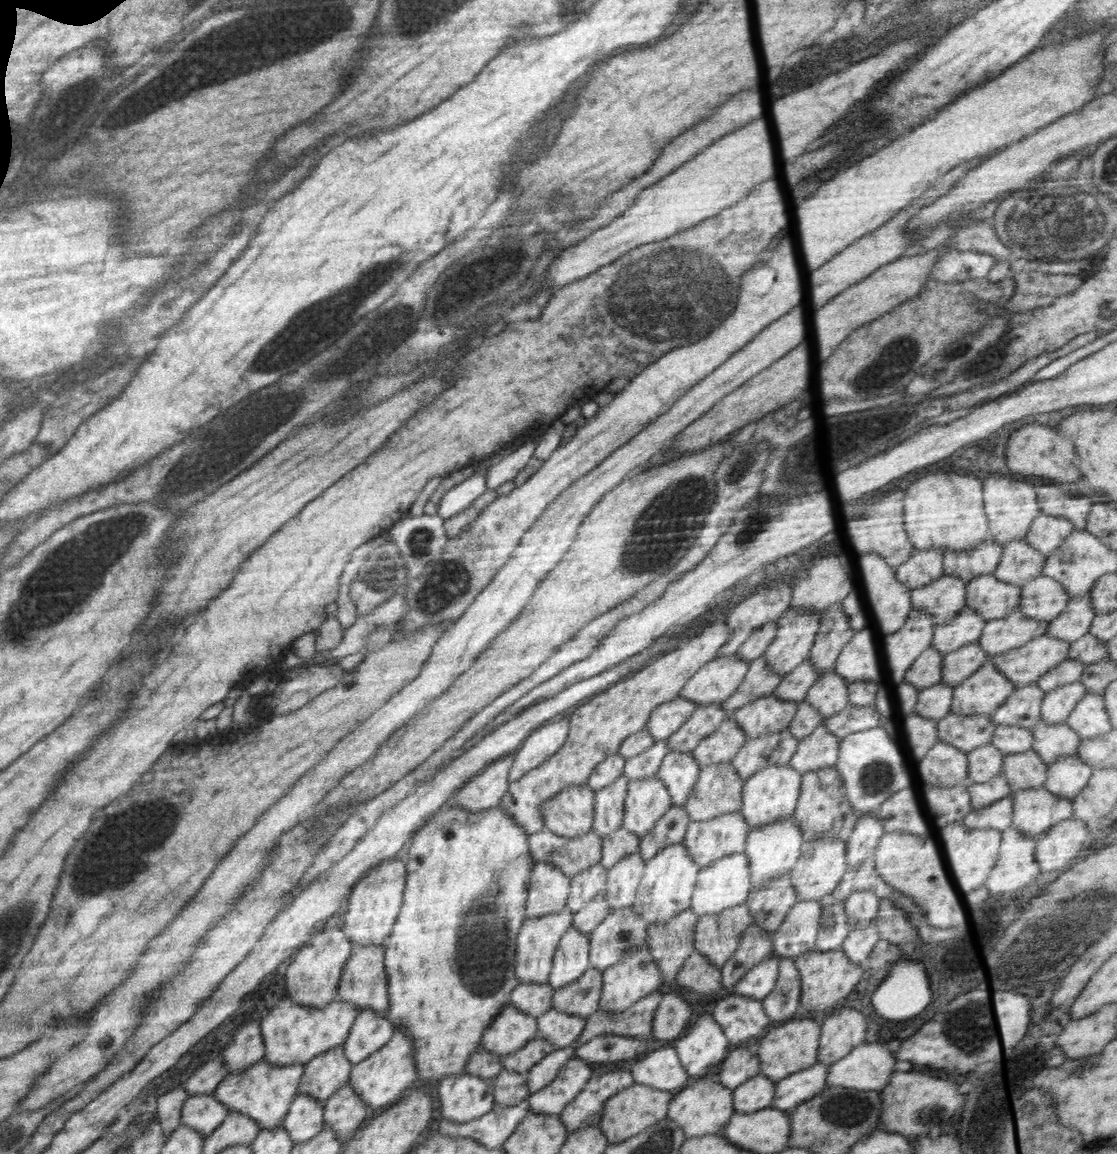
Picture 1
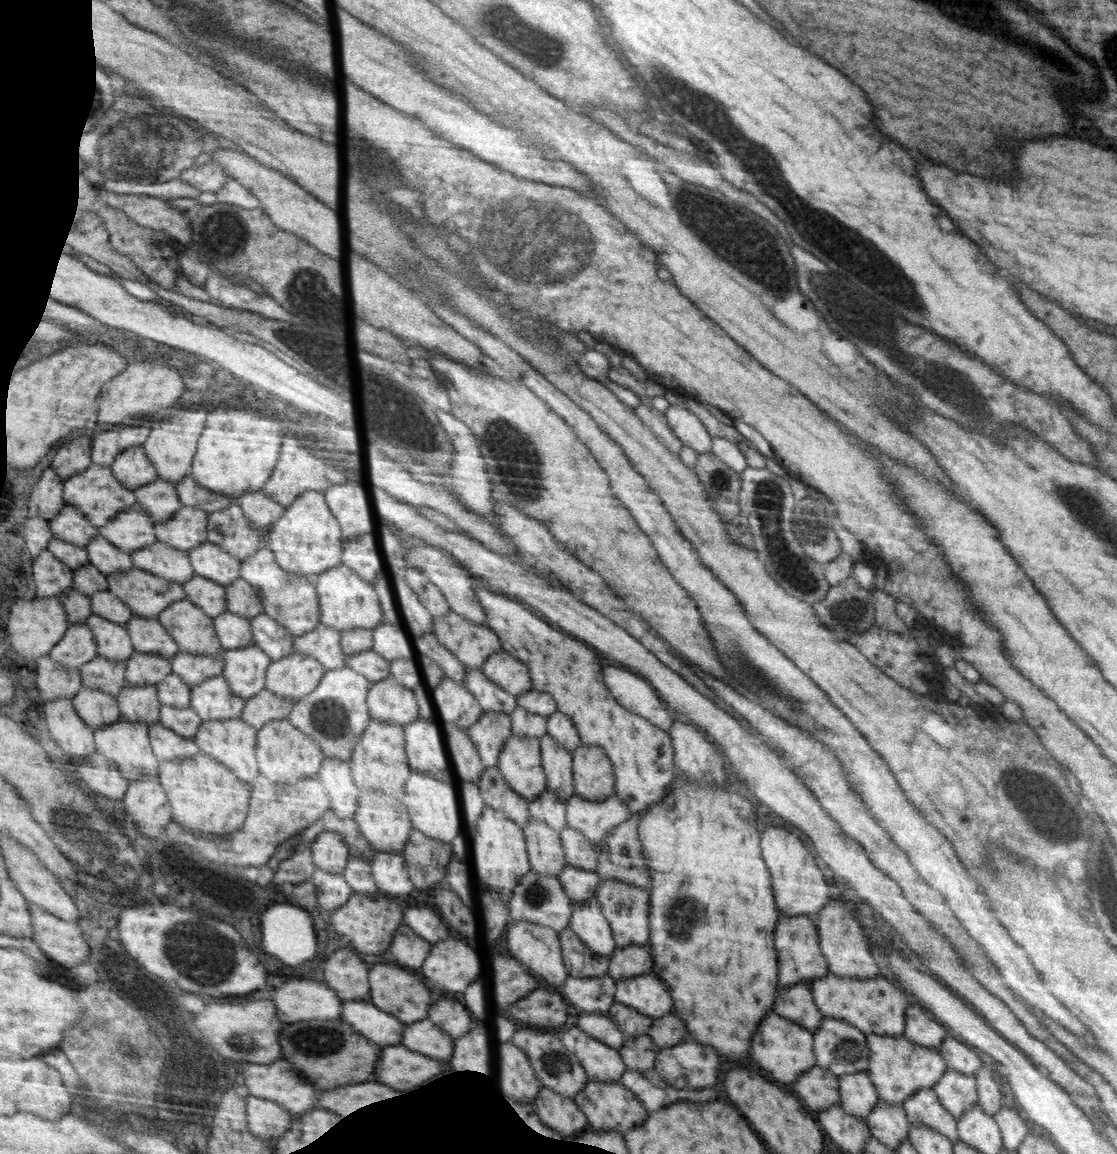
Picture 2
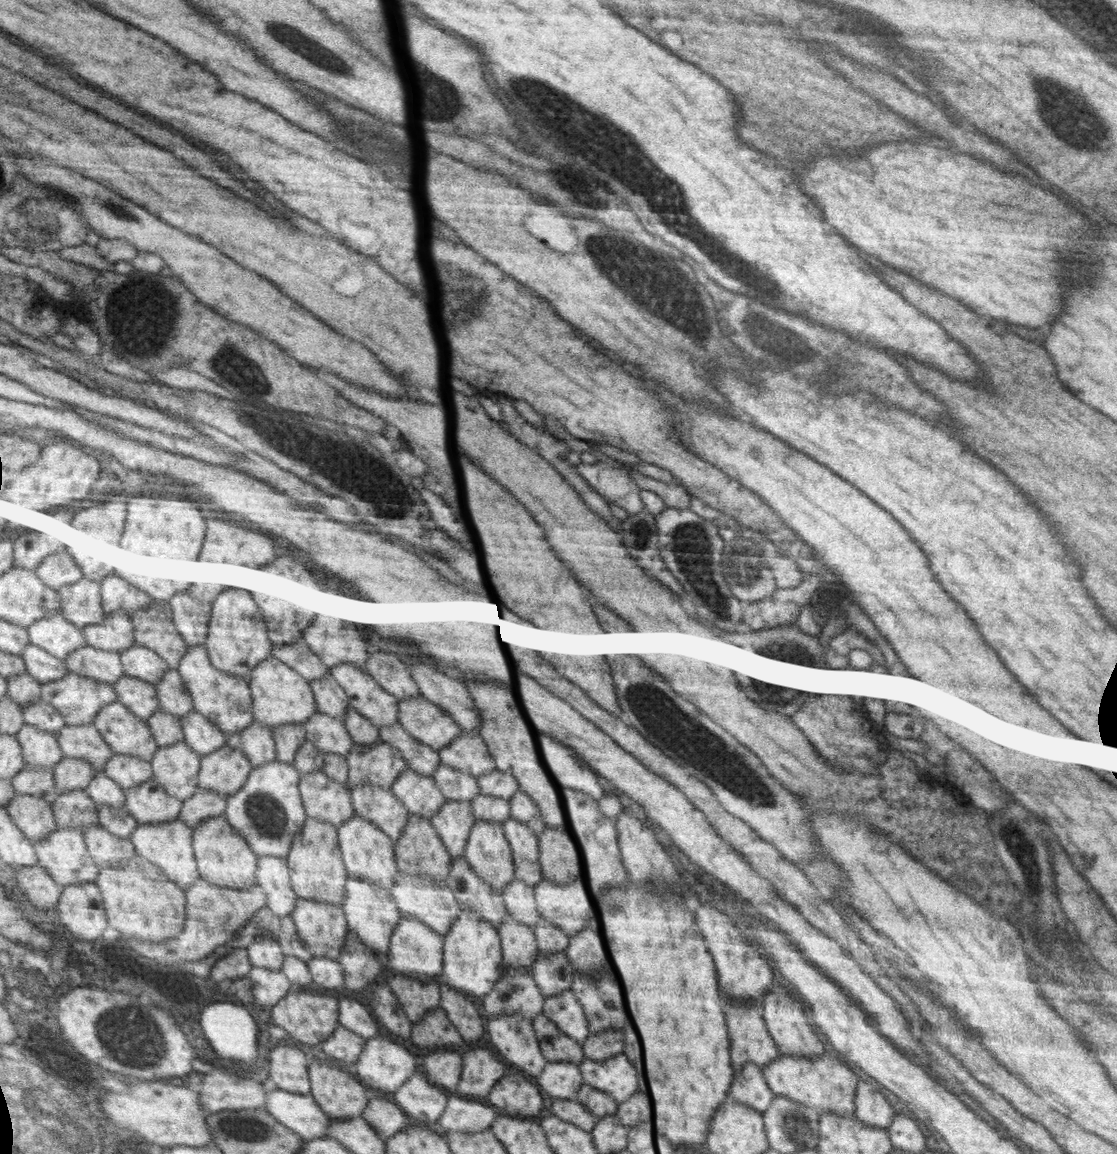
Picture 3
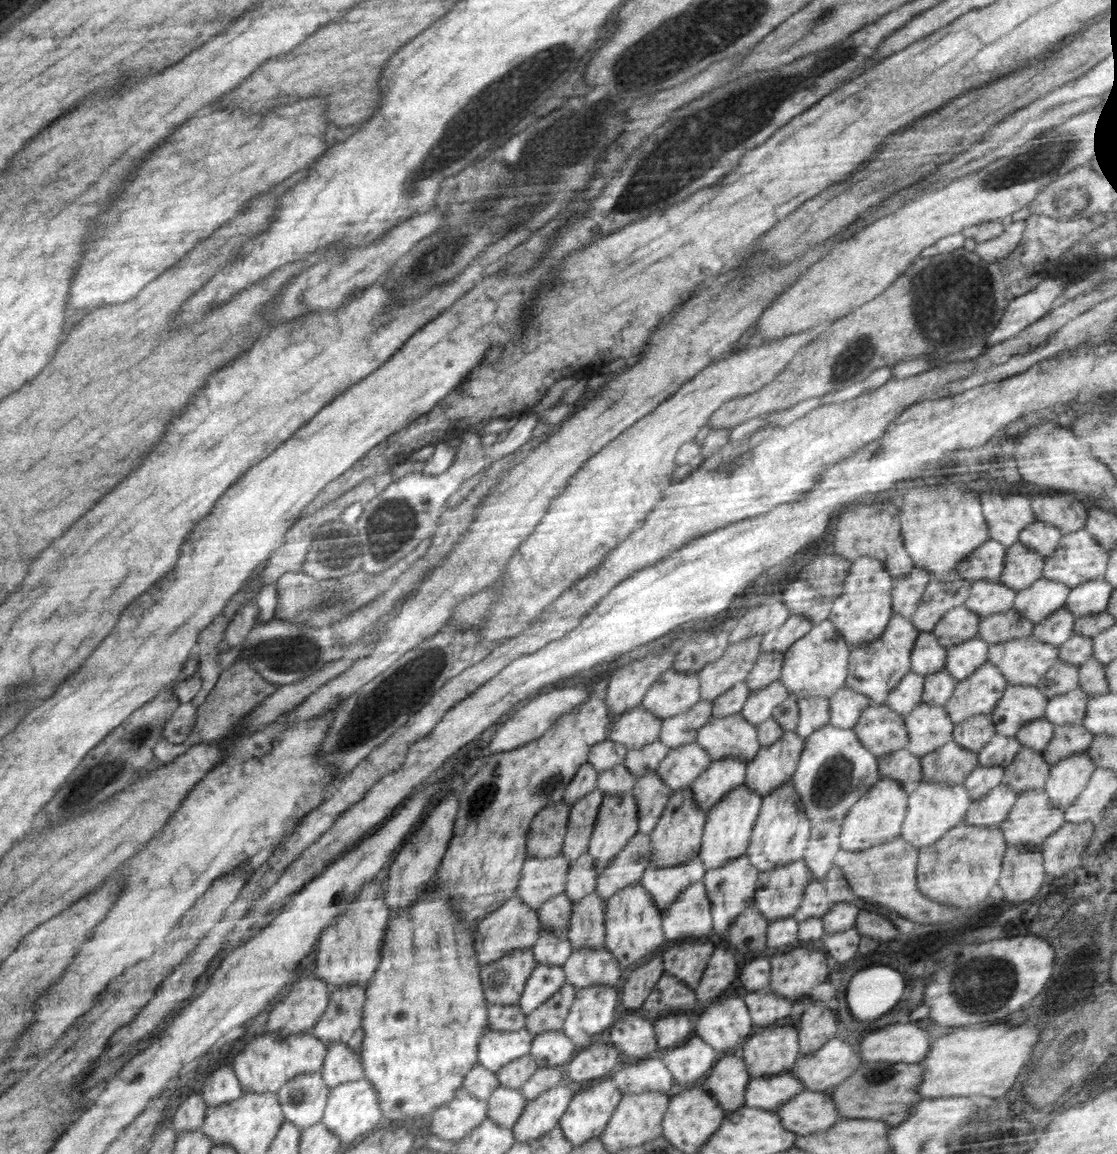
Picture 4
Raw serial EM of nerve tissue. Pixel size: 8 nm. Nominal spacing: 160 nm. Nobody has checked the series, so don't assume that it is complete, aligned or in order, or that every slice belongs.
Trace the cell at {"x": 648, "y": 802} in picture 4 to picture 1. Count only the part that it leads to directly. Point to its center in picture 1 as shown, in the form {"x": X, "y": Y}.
{"x": 677, "y": 773}

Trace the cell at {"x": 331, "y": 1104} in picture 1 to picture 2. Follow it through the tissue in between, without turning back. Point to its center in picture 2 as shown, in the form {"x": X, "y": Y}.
{"x": 819, "y": 1090}

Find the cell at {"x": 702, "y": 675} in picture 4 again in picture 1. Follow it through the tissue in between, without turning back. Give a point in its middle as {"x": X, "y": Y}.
{"x": 795, "y": 628}

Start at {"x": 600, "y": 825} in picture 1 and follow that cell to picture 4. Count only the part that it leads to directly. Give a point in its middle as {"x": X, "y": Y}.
{"x": 580, "y": 823}

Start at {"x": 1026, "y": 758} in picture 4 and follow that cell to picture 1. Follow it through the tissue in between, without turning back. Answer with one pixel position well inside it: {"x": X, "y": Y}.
{"x": 1021, "y": 770}

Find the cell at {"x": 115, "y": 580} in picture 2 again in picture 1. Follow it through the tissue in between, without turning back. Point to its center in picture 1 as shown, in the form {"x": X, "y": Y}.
{"x": 1022, "y": 666}

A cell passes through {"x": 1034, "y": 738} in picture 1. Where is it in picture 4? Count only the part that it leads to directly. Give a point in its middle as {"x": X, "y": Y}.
{"x": 1065, "y": 740}

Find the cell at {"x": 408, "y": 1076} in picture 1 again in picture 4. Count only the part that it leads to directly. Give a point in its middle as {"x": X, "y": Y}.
{"x": 349, "y": 1112}

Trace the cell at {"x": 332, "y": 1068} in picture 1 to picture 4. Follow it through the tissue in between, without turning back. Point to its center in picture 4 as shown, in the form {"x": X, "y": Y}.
{"x": 302, "y": 1100}

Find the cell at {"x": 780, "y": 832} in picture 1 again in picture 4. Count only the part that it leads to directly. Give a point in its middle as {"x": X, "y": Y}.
{"x": 729, "y": 888}

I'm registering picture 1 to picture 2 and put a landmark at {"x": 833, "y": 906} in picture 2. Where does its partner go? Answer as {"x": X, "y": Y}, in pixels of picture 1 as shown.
{"x": 333, "y": 951}

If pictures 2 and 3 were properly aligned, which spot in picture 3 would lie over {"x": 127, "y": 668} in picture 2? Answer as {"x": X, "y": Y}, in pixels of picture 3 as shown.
{"x": 61, "y": 760}

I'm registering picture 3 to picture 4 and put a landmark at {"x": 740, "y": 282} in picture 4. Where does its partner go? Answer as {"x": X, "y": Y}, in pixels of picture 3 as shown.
{"x": 370, "y": 302}

